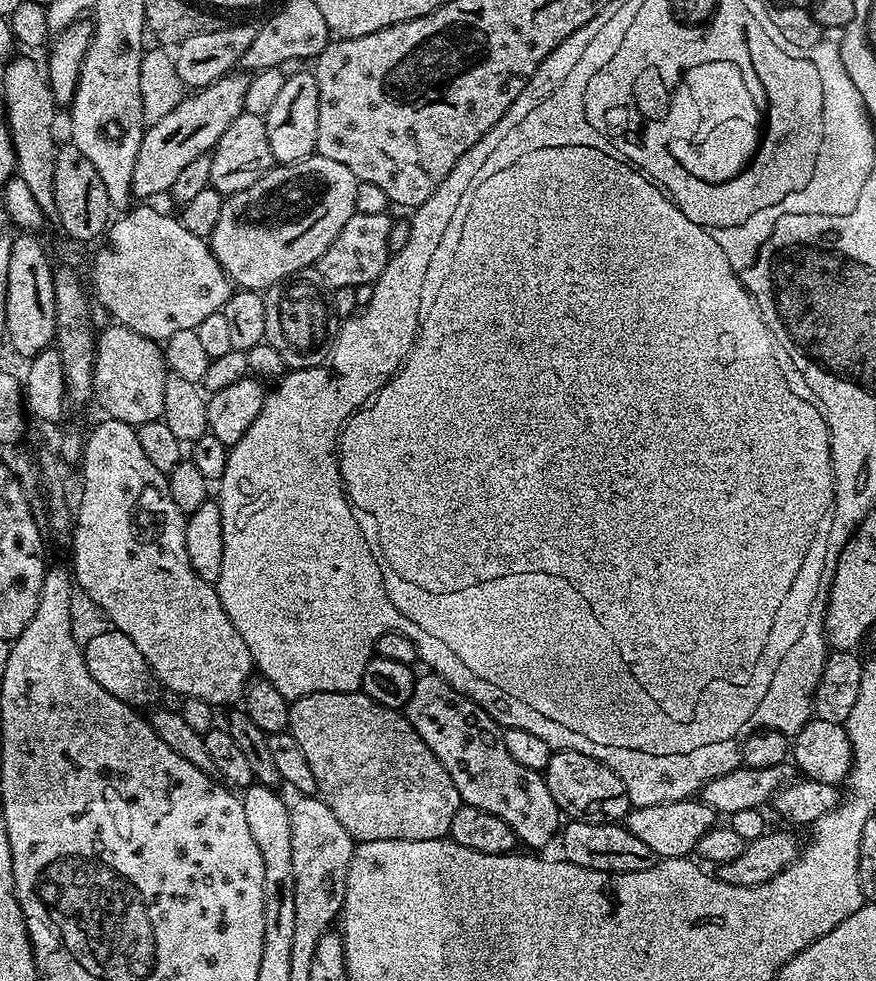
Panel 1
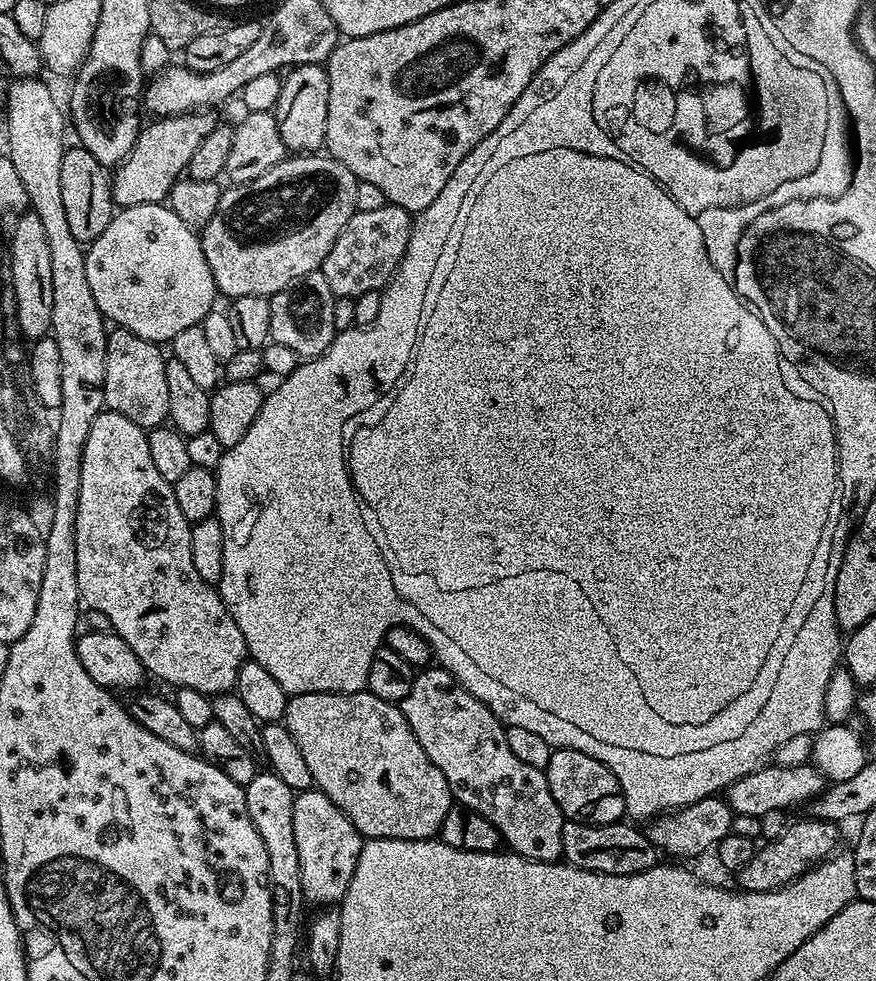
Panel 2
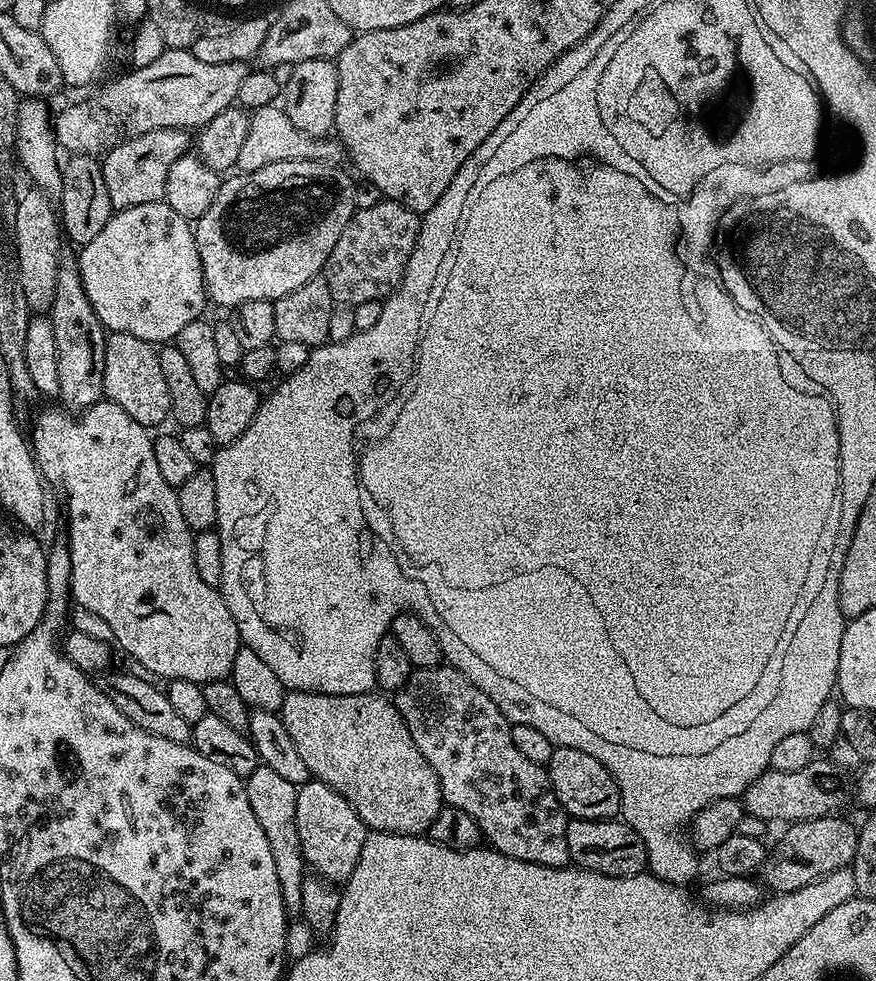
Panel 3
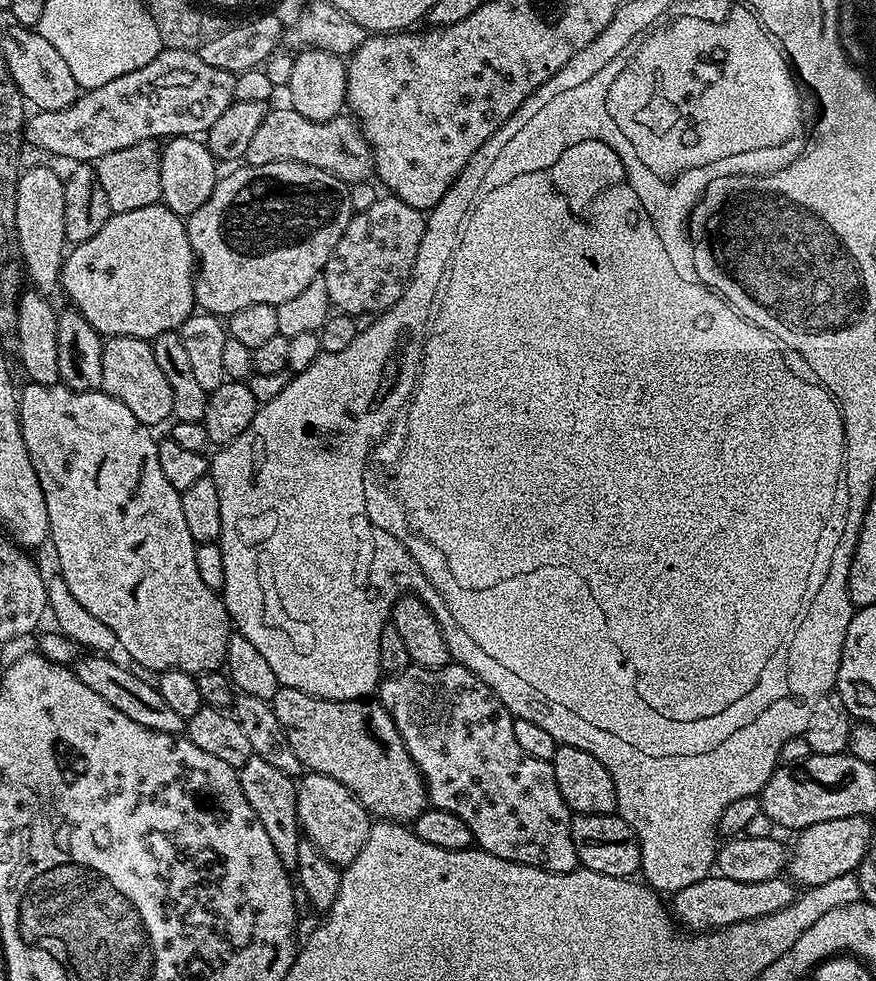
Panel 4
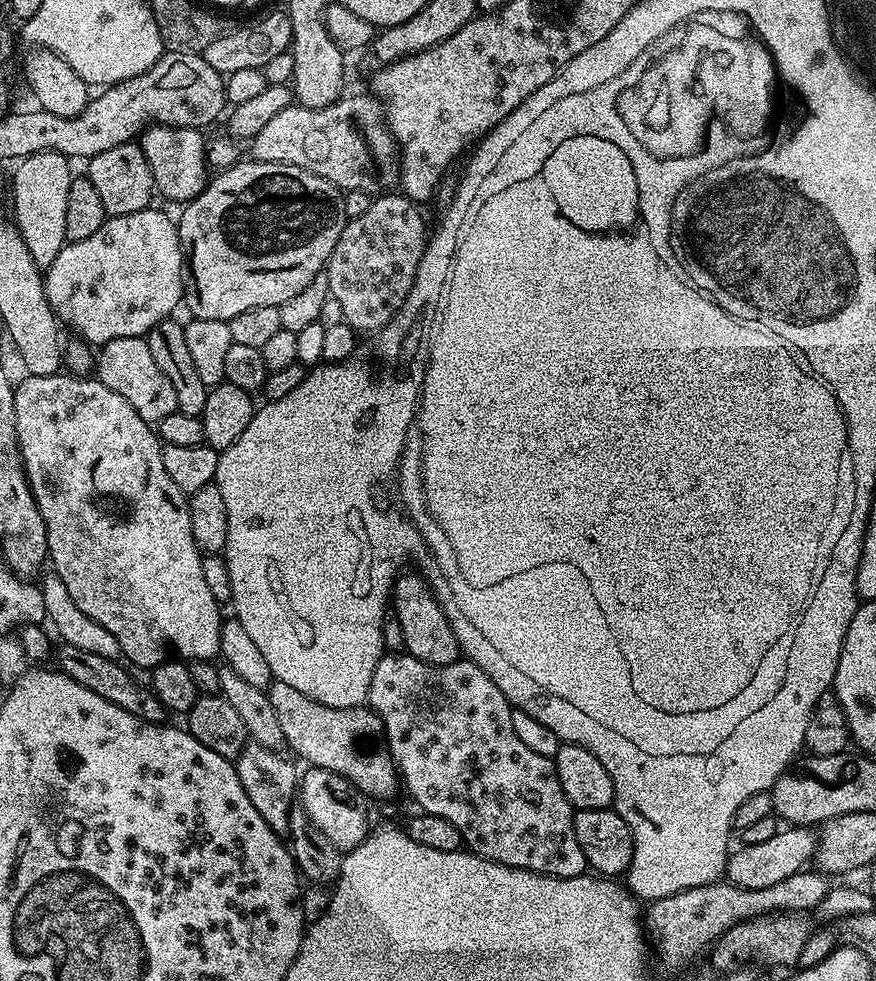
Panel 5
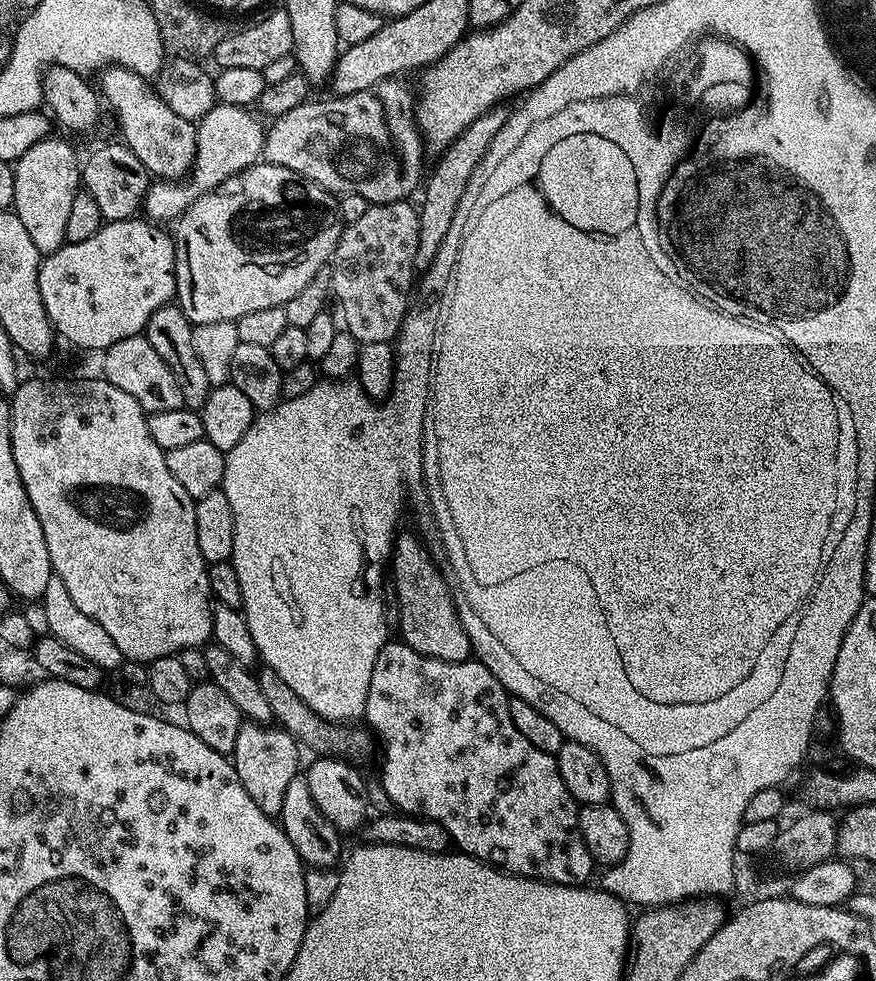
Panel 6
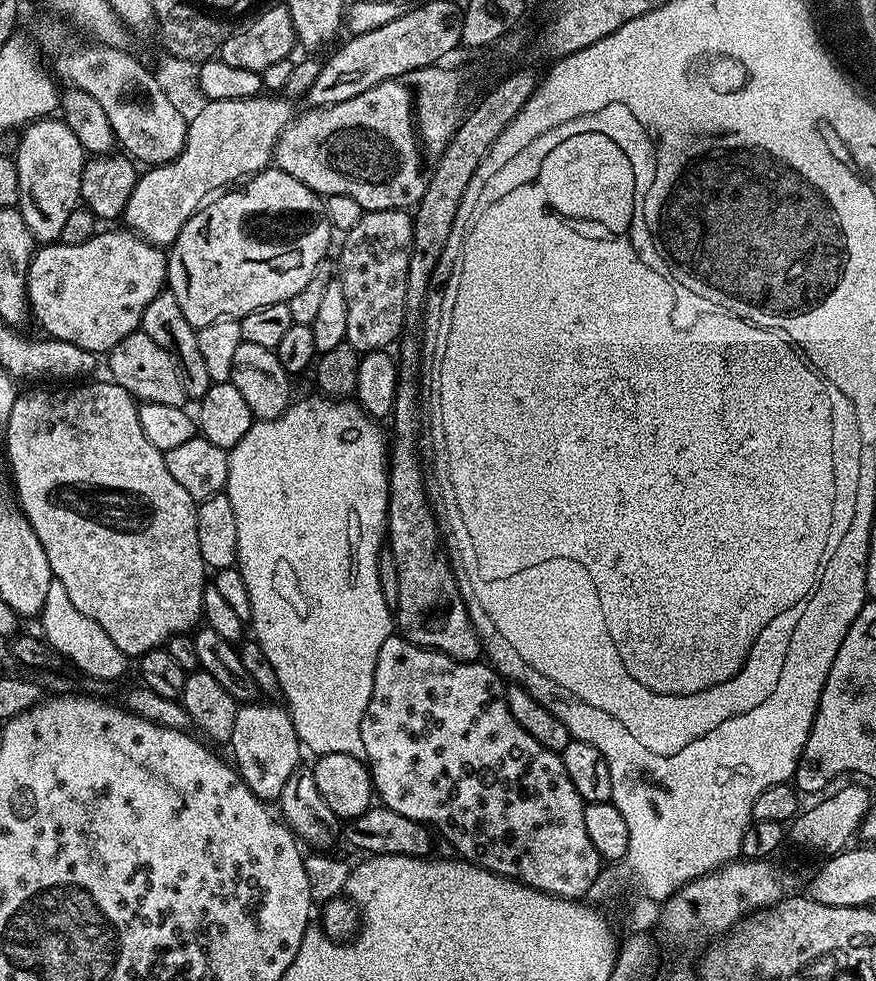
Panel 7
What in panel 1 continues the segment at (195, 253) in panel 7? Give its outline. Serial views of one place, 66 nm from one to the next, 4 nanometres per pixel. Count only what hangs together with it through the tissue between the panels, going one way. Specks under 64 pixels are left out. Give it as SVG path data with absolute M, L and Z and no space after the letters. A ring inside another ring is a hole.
M313 154L304 160L299 160L297 164L273 166L267 174L258 178L258 182L254 182L254 186L225 199L222 206L222 218L218 218L218 226L212 231L210 237L210 247L214 258L222 266L222 270L228 275L233 285L244 290L266 290L271 284L278 283L279 280L287 280L289 276L295 276L302 269L313 267L316 261L322 258L322 254L326 254L330 242L334 242L334 238L338 238L338 230L342 230L342 226L346 226L346 222L350 222L350 218L356 213L354 198L357 194L358 181L356 175L350 170L346 170L346 166L342 166L342 162L333 162L325 156Z

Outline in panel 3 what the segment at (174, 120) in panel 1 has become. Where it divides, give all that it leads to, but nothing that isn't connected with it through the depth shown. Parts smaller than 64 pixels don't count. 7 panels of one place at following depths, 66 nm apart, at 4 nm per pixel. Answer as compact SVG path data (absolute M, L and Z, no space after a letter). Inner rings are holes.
M171 128L170 130L150 130L141 136L125 138L112 145L103 153L100 169L106 178L106 194L110 194L110 202L113 209L129 208L130 206L142 206L146 202L155 200L163 201L166 190L166 178L170 178L170 166L178 162L189 151L190 136L183 128Z

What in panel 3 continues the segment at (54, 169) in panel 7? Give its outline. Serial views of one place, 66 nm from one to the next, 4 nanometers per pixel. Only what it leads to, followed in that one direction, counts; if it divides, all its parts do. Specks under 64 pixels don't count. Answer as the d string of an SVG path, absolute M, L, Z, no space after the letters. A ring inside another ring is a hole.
M31 191L26 194L24 192L17 202L17 260L26 302L33 313L44 314L51 309L54 302L54 286L58 282L62 252L62 224L58 219L57 205L43 192Z

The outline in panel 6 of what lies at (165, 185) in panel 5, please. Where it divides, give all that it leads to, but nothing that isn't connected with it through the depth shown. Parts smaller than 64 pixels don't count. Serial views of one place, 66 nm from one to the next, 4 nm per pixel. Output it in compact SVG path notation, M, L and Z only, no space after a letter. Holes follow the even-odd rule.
M109 66L99 73L98 79L100 79L100 84L98 83L99 95L107 107L109 104L116 111L120 132L124 135L121 136L123 143L127 144L130 150L134 150L134 154L138 154L138 162L142 162L142 166L146 166L146 170L161 181L179 181L189 175L195 160L197 125L193 121L182 118L182 114L174 114L174 110L170 110L168 103L160 97L159 91L153 85L151 88L148 85L151 83L145 77L134 74L134 70Z

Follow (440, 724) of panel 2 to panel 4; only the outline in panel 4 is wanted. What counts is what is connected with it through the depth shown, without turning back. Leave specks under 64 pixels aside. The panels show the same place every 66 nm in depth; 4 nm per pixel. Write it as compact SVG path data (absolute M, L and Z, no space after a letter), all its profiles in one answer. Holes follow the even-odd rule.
M455 662L438 670L410 666L381 679L378 702L394 718L394 726L398 726L406 750L410 750L410 758L420 767L431 807L462 818L481 852L547 872L572 872L578 867L574 838L570 838L574 813L562 798L562 790L558 790L552 762L525 756L514 739L514 717L482 678Z

